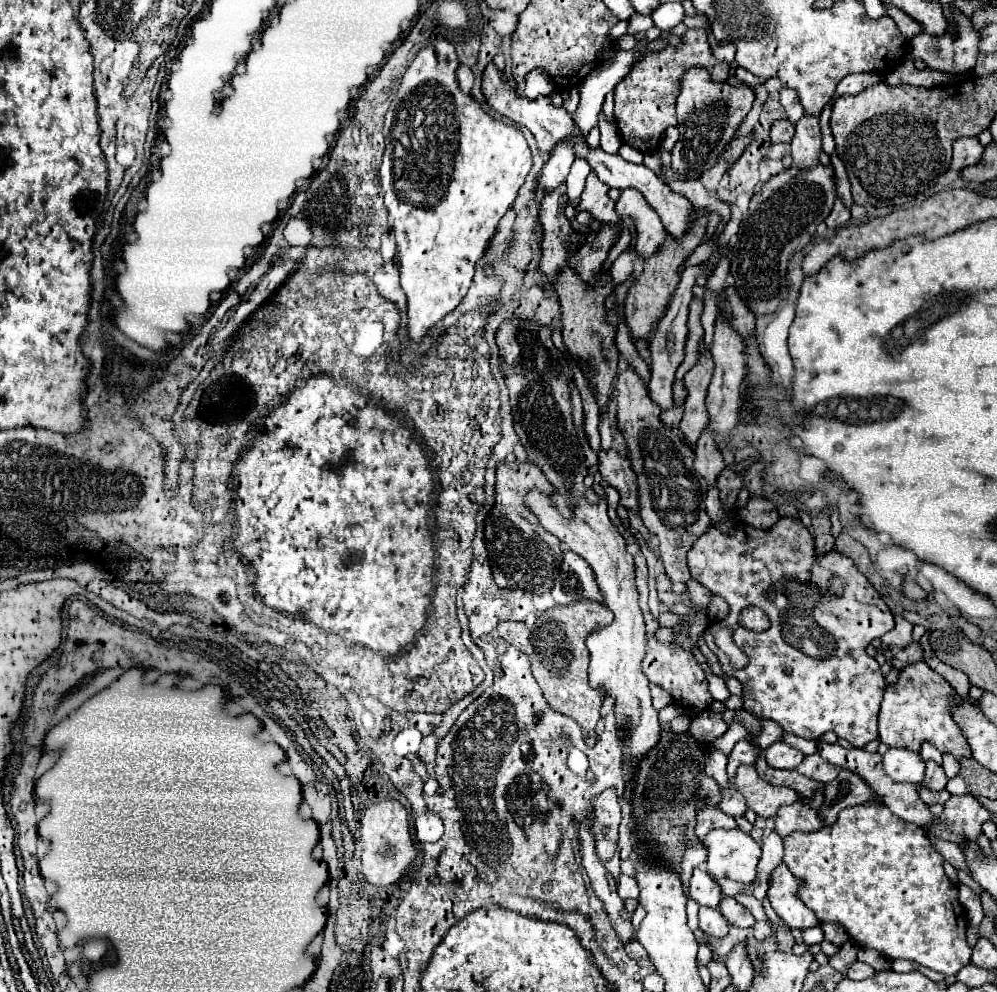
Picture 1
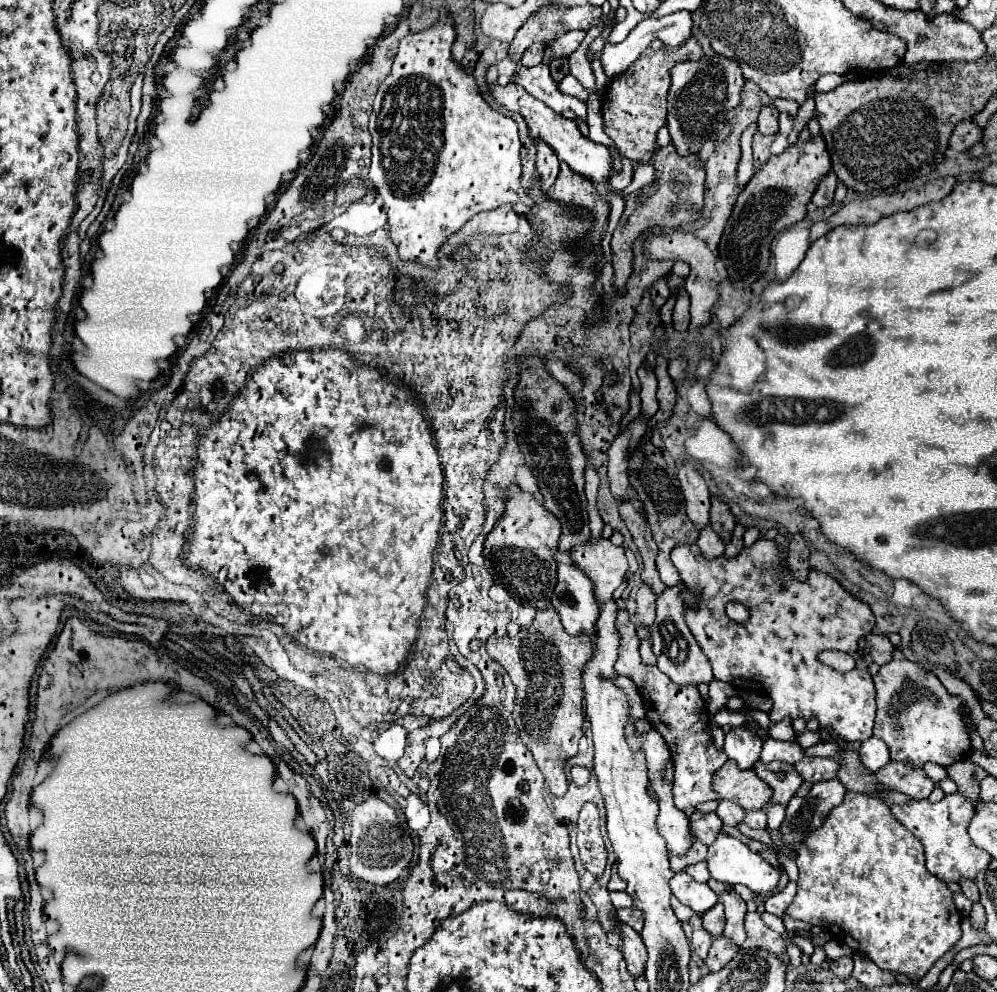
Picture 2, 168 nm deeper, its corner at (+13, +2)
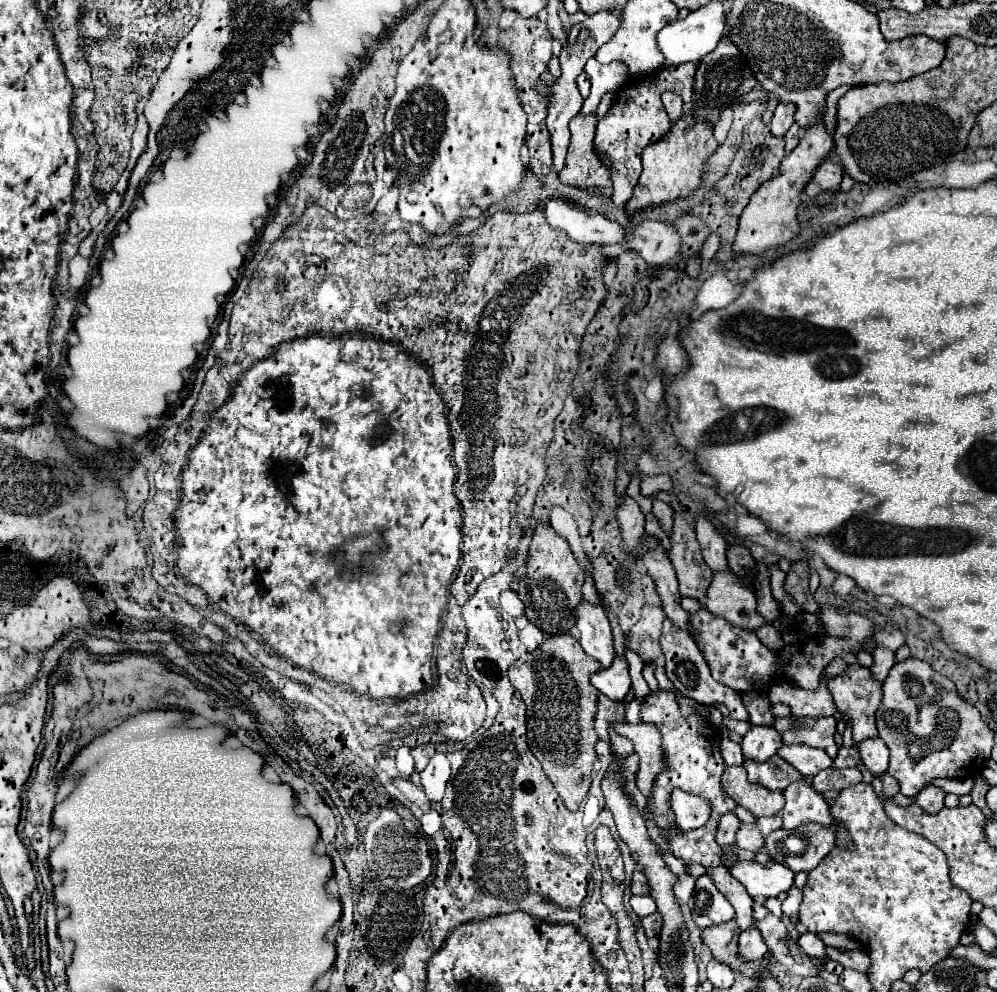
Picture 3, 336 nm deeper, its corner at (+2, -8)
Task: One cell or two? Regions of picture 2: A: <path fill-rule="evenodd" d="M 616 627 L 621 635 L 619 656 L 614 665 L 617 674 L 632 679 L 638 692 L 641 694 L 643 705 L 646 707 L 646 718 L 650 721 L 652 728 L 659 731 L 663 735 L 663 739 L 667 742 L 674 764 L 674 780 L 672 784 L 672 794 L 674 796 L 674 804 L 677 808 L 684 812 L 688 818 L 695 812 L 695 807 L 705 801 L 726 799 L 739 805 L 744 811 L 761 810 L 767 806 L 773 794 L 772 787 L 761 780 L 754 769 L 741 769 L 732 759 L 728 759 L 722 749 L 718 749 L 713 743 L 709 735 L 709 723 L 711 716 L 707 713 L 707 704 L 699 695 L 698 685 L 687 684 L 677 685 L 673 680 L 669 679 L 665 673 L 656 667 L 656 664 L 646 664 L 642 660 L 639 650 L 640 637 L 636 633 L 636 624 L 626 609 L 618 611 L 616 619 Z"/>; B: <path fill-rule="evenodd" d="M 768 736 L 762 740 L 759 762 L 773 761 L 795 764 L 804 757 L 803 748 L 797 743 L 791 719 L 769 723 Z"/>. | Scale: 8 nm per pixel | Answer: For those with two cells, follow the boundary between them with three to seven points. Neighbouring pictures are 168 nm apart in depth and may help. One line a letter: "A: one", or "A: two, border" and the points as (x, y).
A: two, border (728, 759), (712, 775), (712, 788), (720, 797)
B: two, border (768, 736), (782, 740), (796, 742)

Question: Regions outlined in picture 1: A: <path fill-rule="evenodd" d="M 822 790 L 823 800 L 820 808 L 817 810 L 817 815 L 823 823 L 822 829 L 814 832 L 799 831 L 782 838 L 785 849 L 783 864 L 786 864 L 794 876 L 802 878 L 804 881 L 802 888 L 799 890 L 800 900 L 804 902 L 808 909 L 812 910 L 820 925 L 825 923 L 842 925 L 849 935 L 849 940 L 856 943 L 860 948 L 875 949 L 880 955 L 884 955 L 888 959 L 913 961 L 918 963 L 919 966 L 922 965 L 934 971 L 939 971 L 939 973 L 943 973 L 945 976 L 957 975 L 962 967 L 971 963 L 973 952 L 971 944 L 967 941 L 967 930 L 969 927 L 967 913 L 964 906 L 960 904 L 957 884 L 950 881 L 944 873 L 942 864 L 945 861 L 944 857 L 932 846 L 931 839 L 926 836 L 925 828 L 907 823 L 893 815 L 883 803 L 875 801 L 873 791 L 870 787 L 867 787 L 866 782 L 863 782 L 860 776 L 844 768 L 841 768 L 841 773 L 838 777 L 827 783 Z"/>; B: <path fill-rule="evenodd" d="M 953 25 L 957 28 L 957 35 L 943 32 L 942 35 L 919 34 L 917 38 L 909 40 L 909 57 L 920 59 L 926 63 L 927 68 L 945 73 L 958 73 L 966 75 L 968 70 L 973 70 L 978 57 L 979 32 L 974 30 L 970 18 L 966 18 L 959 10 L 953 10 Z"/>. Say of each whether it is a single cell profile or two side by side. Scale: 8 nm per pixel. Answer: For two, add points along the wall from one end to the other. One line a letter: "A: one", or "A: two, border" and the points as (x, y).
A: two, border (874, 798), (869, 798), (860, 804), (845, 807), (837, 815), (833, 823), (823, 826)
B: one

